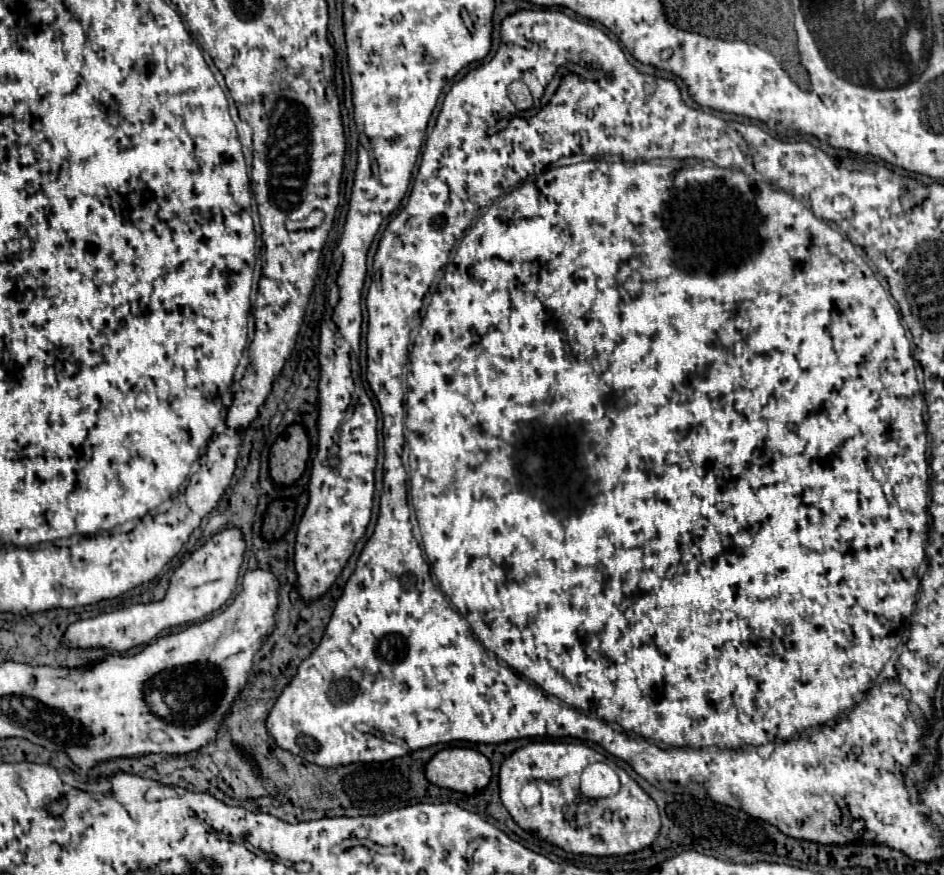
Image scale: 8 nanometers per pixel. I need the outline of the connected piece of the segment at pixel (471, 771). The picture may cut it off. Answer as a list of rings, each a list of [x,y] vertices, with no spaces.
[[[443,748],[427,762],[425,776],[435,786],[475,794],[489,784],[491,764],[471,748]]]

